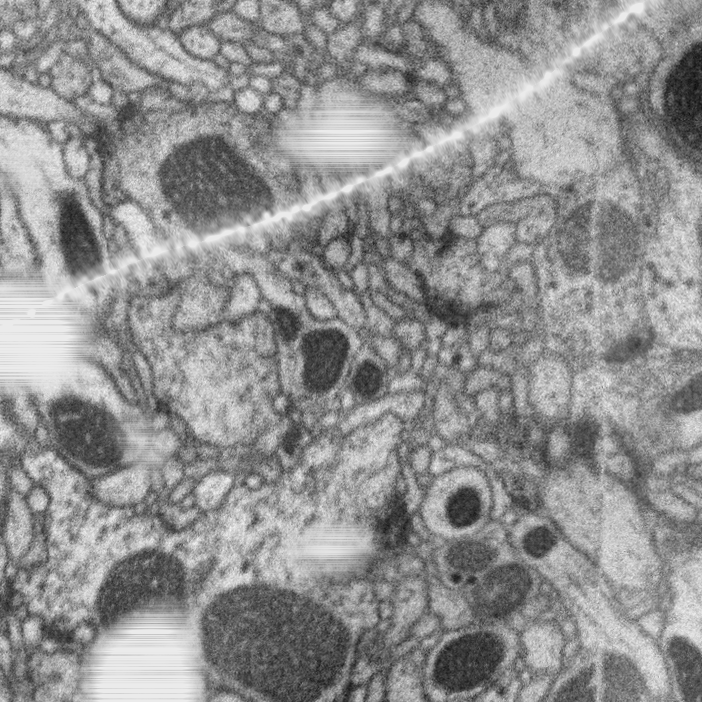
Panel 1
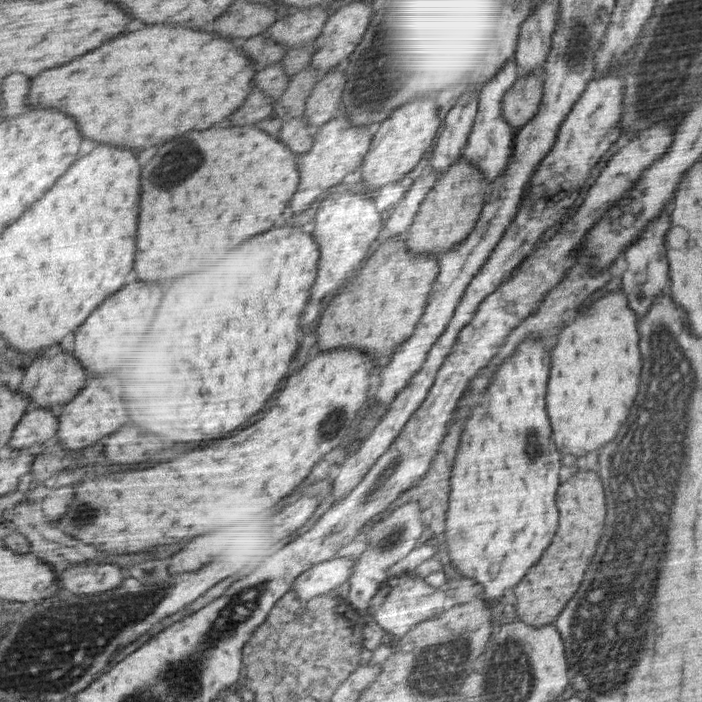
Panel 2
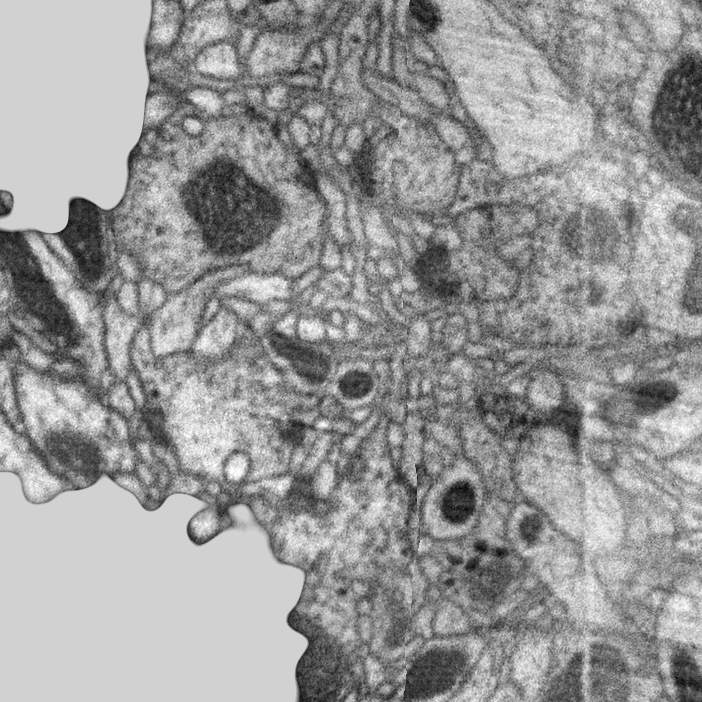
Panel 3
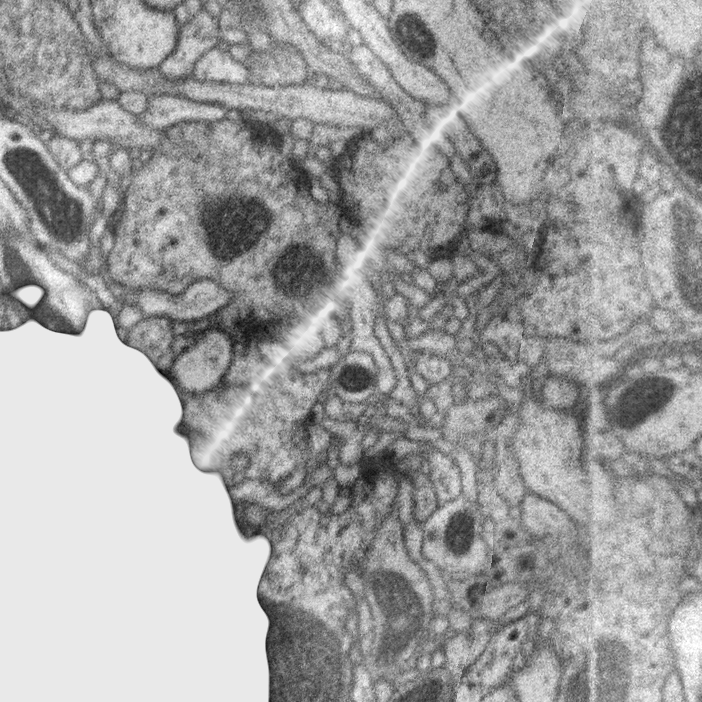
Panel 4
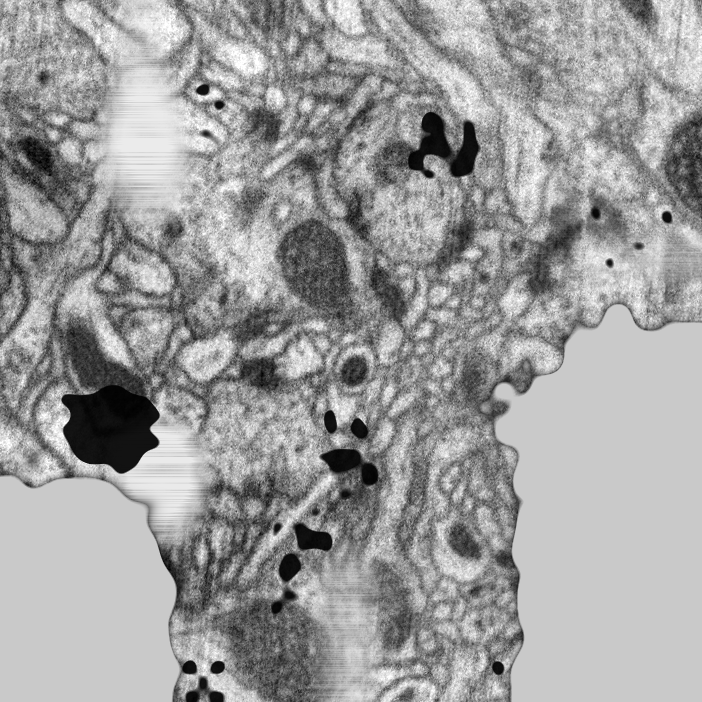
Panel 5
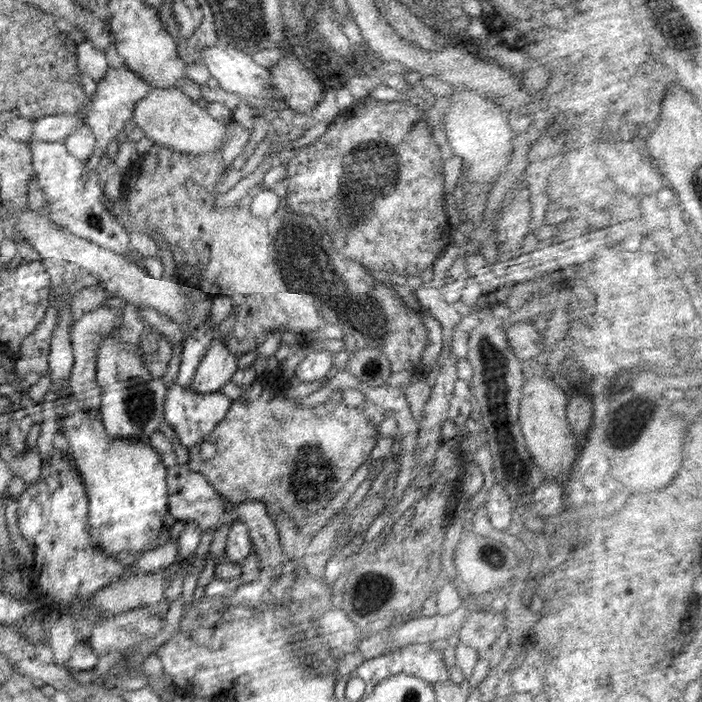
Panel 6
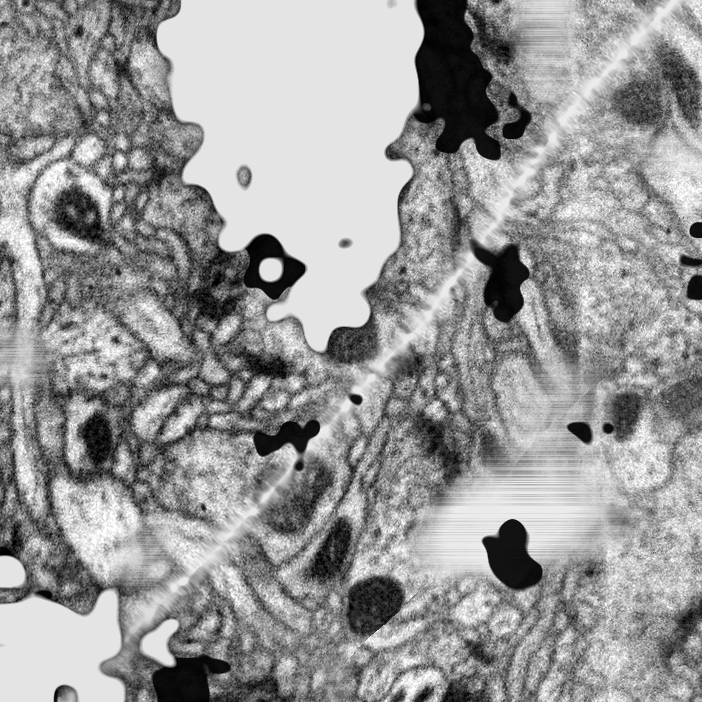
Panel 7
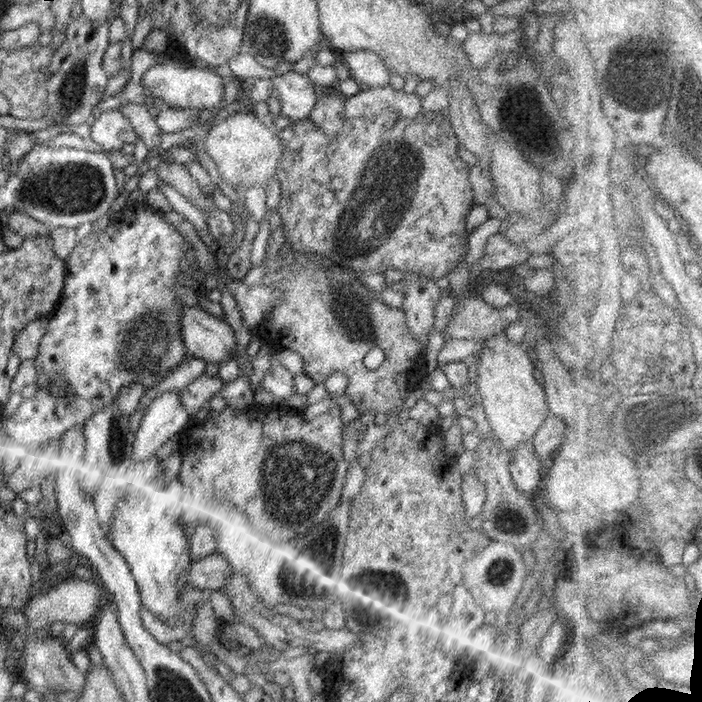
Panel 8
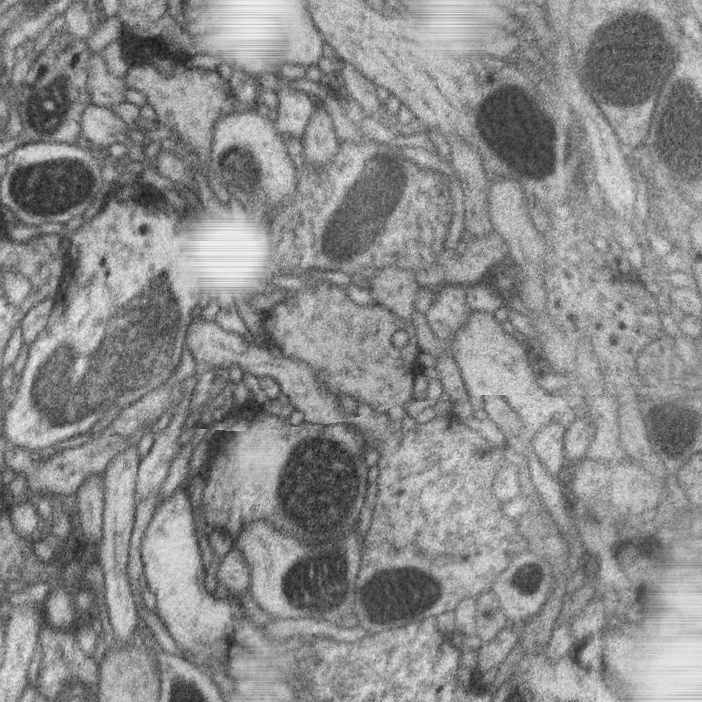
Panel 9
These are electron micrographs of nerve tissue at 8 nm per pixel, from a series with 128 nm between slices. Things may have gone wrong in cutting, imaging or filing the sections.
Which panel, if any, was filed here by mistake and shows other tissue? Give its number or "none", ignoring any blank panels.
2

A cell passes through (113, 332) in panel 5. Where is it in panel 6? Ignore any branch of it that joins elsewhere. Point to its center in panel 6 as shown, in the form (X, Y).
(133, 401)

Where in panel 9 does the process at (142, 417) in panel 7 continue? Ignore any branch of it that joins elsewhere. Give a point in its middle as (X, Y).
(153, 471)

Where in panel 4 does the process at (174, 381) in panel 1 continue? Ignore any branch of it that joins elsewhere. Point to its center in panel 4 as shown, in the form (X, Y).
(264, 413)

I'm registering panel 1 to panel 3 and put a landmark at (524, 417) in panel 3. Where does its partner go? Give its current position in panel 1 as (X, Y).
(535, 433)

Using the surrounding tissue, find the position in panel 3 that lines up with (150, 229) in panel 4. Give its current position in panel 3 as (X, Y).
(157, 221)

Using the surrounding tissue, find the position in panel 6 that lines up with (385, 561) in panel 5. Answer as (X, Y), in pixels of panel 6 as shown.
(395, 556)

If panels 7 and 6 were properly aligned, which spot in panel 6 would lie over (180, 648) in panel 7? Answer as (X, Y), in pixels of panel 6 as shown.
(193, 629)

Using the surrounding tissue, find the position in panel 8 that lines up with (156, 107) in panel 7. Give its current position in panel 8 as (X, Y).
(167, 97)

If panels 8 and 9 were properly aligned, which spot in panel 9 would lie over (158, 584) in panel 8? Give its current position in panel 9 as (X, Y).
(166, 588)

